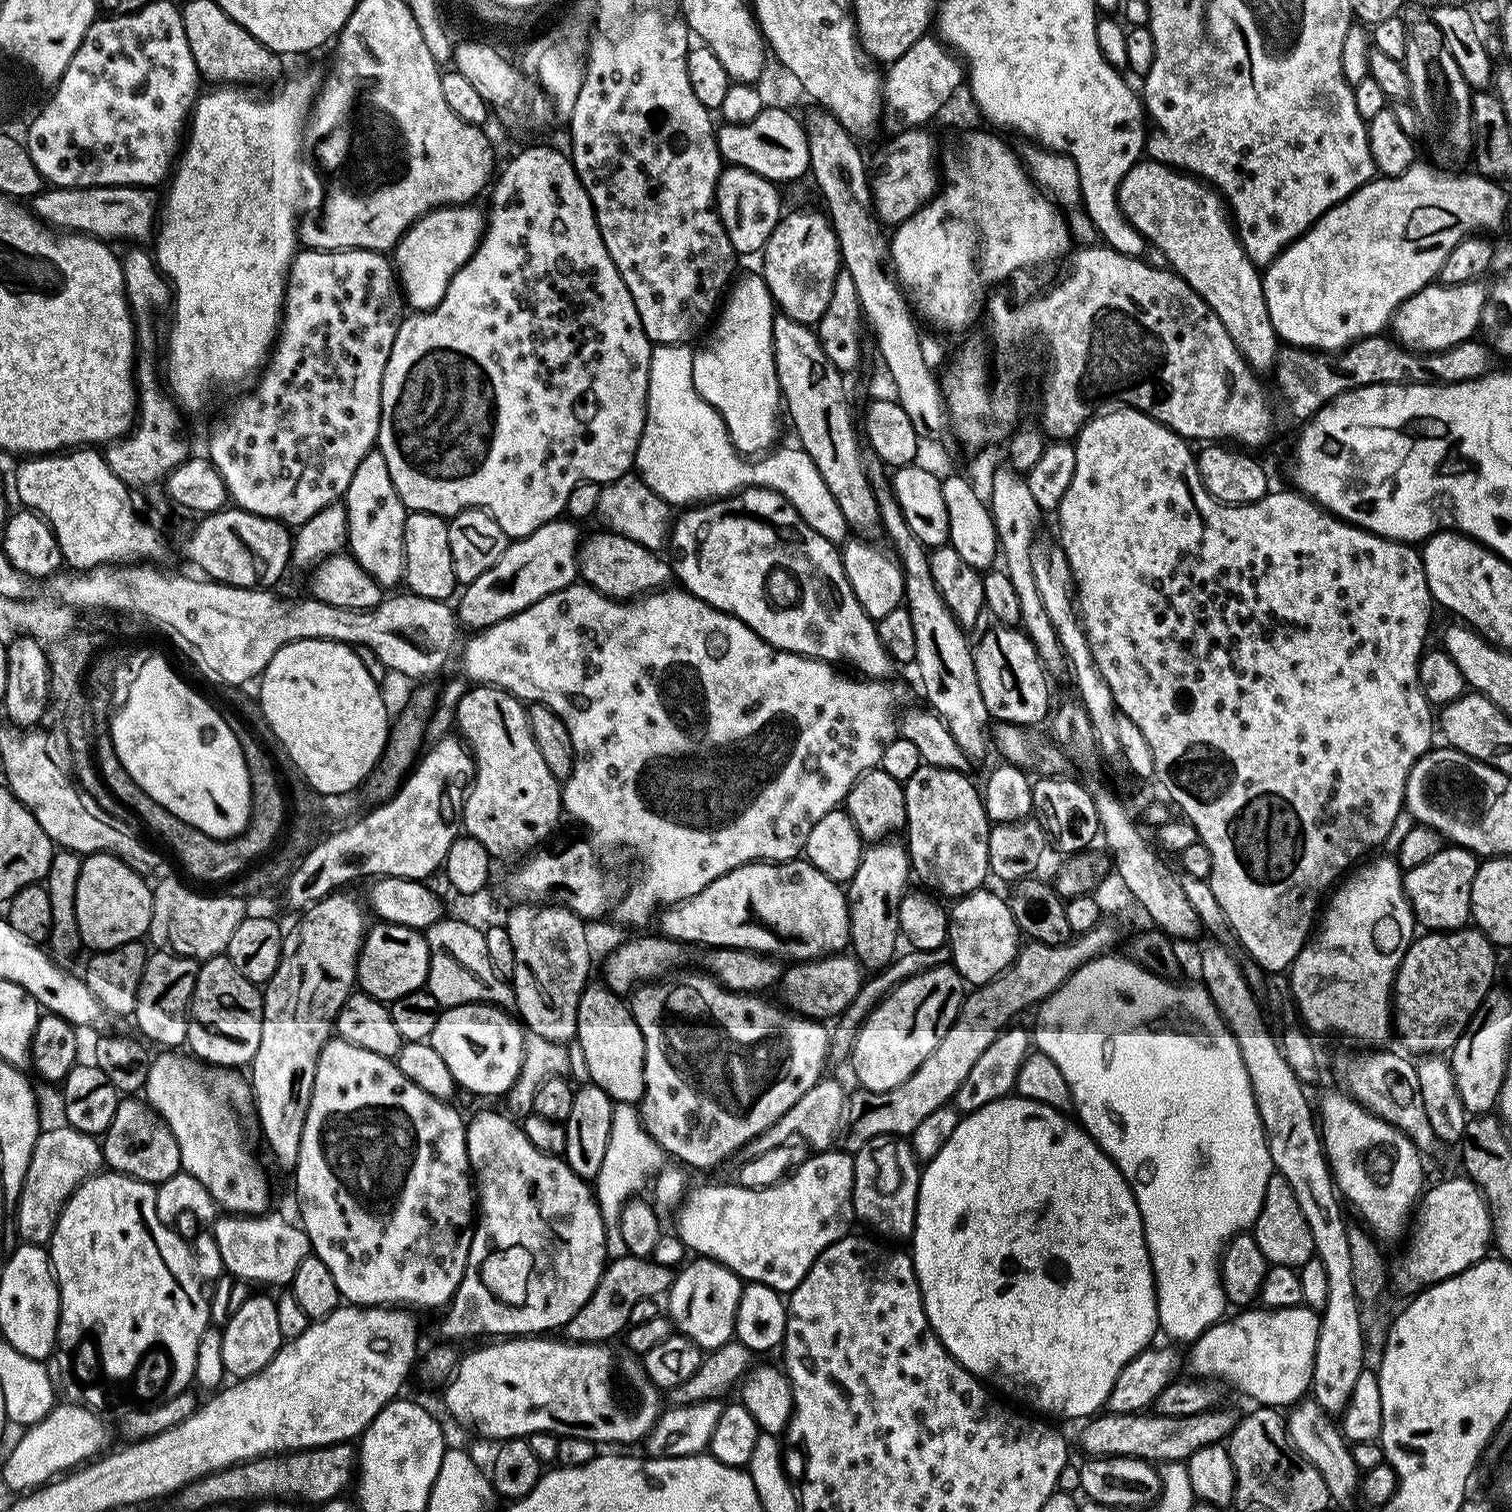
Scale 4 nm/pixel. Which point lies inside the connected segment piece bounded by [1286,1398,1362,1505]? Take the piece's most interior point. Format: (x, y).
(1314, 1434)

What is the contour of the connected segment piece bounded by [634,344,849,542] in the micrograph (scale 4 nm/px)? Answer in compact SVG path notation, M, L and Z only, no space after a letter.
M688 344L653 347L648 371L648 409L634 465L646 486L671 506L695 506L733 496L746 488L769 488L785 496L822 538L843 541L849 535L848 523L842 518L842 510L838 510L838 502L834 502L834 494L822 482L822 474L818 474L818 466L814 466L810 454L793 446L777 447L759 458L745 458L732 445L726 422L718 410L698 394L692 373L693 355Z

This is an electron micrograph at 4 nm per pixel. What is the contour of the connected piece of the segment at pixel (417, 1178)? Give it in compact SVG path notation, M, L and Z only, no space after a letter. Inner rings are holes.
M344 1046L341 1047L341 1052L336 1052L332 1057L327 1057L326 1072L328 1068L328 1116L316 1116L316 1114L309 1114L304 1123L302 1130L302 1142L298 1150L298 1158L296 1159L296 1167L294 1175L296 1175L296 1192L300 1195L300 1218L299 1223L302 1225L304 1232L308 1235L311 1244L311 1251L322 1262L326 1262L326 1266L330 1270L330 1274L334 1274L334 1282L338 1286L341 1297L349 1305L352 1306L408 1306L404 1304L417 1304L420 1308L436 1308L447 1305L455 1296L458 1286L464 1277L466 1270L466 1262L470 1254L470 1242L472 1241L472 1234L474 1231L474 1176L473 1170L468 1165L468 1151L466 1150L466 1120L465 1117L460 1117L460 1112L455 1108L455 1103L445 1102L428 1096L426 1090L422 1090L422 1086L414 1086L414 1082L410 1082L410 1078L406 1078L406 1074L402 1074L402 1070L398 1070L398 1066L391 1059L388 1060L384 1056L379 1056L379 1051L373 1050L368 1046Z

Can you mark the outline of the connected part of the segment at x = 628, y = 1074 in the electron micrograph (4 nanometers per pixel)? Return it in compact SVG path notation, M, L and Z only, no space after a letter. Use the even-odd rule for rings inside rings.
M589 983L578 1002L577 1032L575 1043L580 1044L580 1052L584 1055L584 1068L588 1071L587 1079L596 1084L615 1103L639 1105L644 1086L644 1035L638 1022L632 1016L631 1007L624 1004L617 993L610 991L603 983Z

